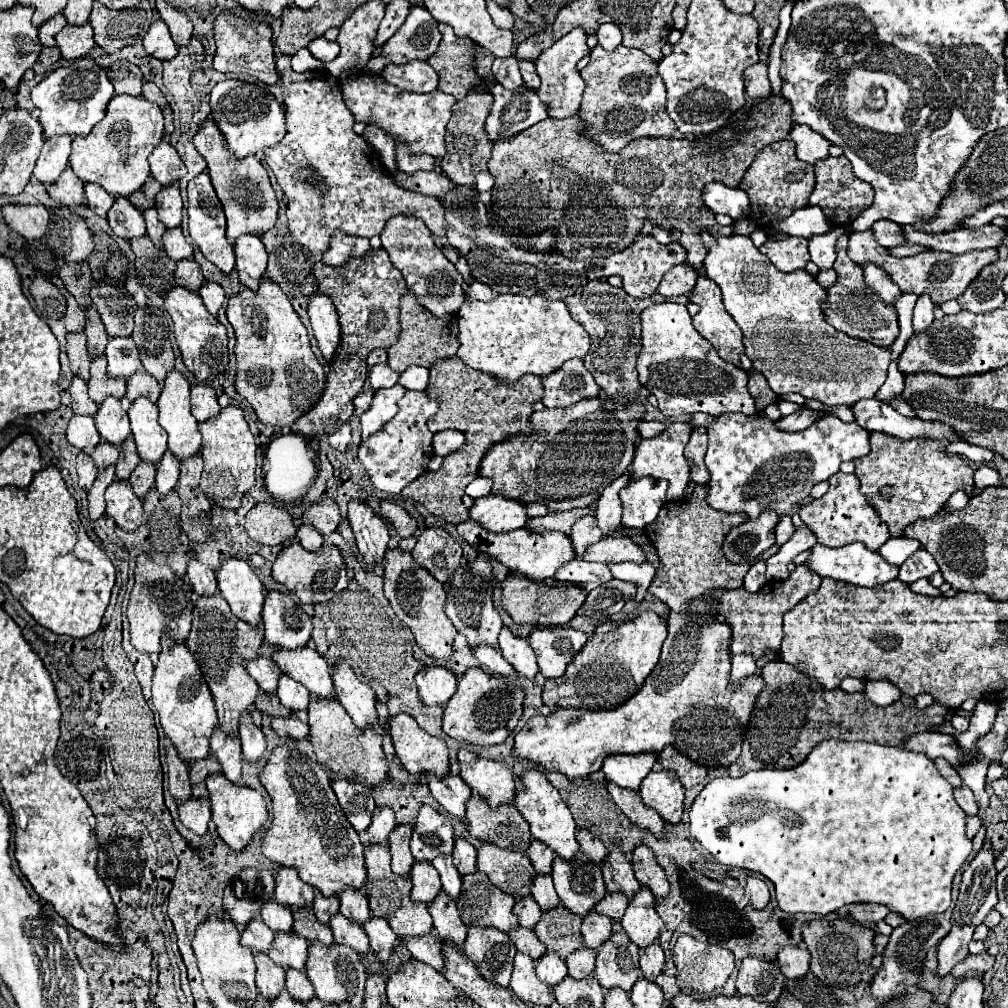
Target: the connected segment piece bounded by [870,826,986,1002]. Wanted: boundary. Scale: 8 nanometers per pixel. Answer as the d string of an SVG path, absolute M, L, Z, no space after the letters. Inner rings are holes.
M984 826L976 832L976 836L972 839L973 848L971 854L964 863L964 866L958 870L958 874L954 876L951 893L952 904L948 910L942 914L935 915L933 919L930 920L923 919L918 922L907 921L906 924L894 928L894 932L890 934L890 942L888 942L888 946L886 946L886 950L884 950L884 962L882 962L880 970L876 972L872 984L870 984L872 996L874 996L876 1000L882 1000L882 1002L894 1000L896 996L908 994L908 990L910 990L912 984L920 984L920 982L922 982L922 978L924 978L924 958L926 958L928 950L930 950L932 946L938 946L938 942L940 942L951 929L951 916L959 893L960 882L962 882L962 872L968 867L972 858L976 856L976 852L982 848L982 844L984 844L984 832L986 832Z

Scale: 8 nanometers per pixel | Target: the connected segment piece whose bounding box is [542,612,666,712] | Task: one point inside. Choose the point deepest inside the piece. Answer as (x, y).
(619, 657)

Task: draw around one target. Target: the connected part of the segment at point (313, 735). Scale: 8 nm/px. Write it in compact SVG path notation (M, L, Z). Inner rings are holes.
M310 700L308 706L310 742L314 746L318 764L328 768L336 778L364 782L376 786L388 778L388 760L382 752L382 736L376 730L358 730L348 712L336 700Z

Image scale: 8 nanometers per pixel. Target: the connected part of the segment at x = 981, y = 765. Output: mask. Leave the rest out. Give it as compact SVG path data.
M984 760L976 762L976 764L970 764L970 766L964 766L962 770L958 768L958 774L962 776L964 784L974 792L976 796L976 804L980 808L988 808L988 802L990 802L990 794L986 792L986 770L988 770L988 764Z

